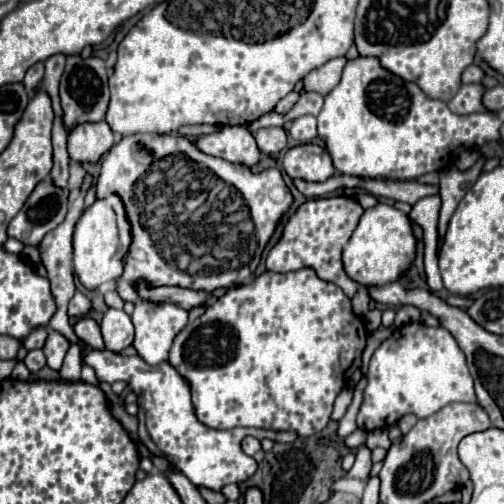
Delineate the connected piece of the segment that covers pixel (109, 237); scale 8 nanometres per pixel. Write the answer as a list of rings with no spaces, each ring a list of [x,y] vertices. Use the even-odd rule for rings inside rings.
[[[114,194],[96,200],[78,220],[74,228],[74,272],[86,290],[96,290],[104,282],[116,280],[124,270],[124,254],[132,242],[130,224],[126,220],[124,204]]]

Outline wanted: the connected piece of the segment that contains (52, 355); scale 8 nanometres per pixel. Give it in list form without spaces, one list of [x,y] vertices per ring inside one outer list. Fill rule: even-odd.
[[[50,332],[50,334],[48,334],[46,346],[44,346],[44,356],[46,356],[48,366],[50,366],[52,370],[60,370],[68,346],[70,346],[68,340],[66,340],[60,332]]]

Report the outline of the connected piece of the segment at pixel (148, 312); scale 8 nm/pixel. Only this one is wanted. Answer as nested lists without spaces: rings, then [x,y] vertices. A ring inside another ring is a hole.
[[[140,302],[134,308],[132,324],[136,328],[134,348],[146,364],[160,364],[168,360],[174,336],[186,326],[188,312],[172,304]]]

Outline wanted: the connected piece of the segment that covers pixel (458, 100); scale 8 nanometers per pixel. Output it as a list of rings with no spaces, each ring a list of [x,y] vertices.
[[[464,84],[448,100],[448,108],[454,114],[472,114],[476,110],[484,110],[482,94],[484,94],[484,86],[482,84]]]

